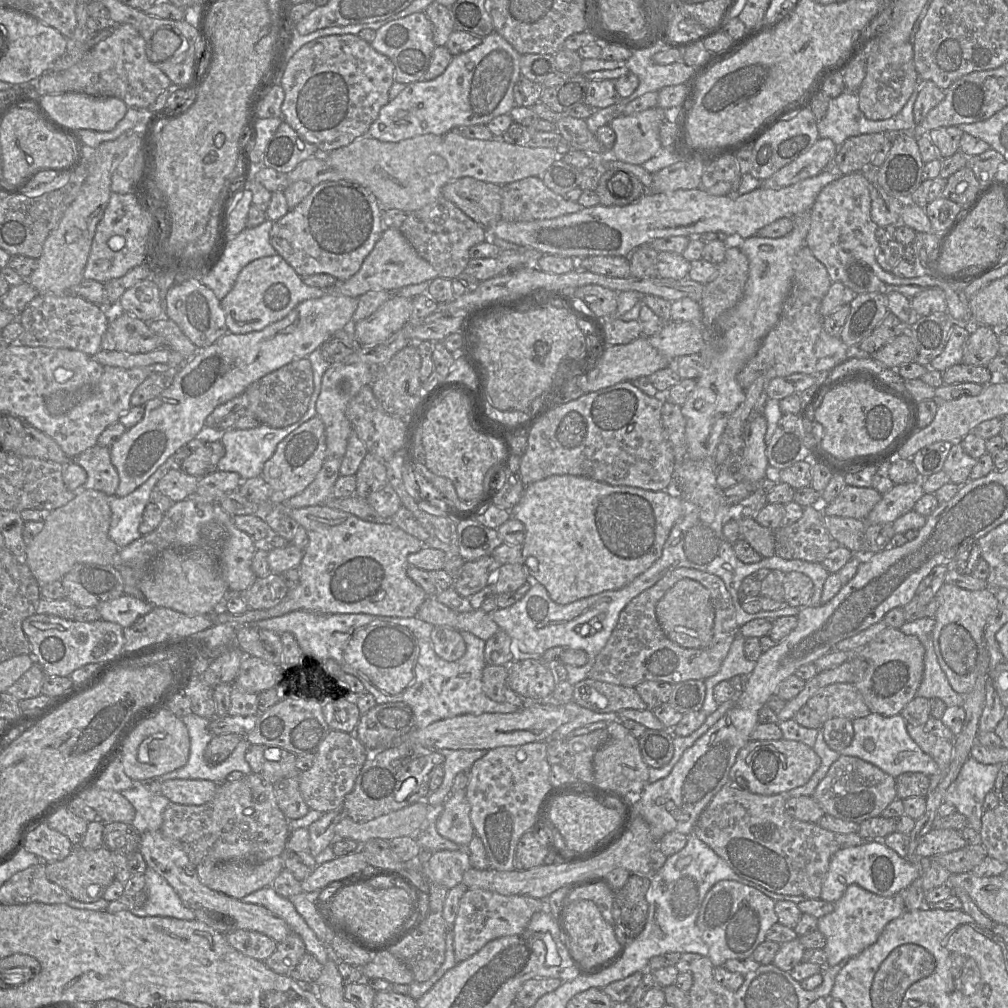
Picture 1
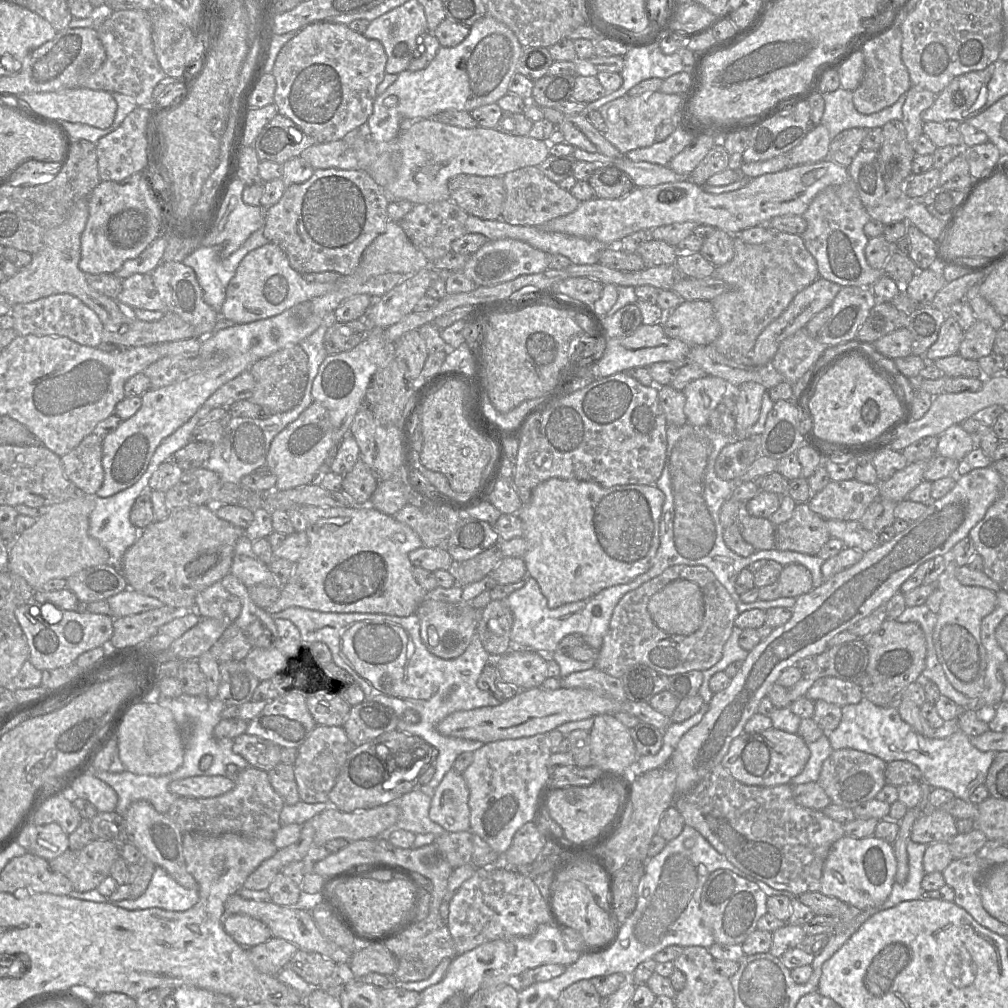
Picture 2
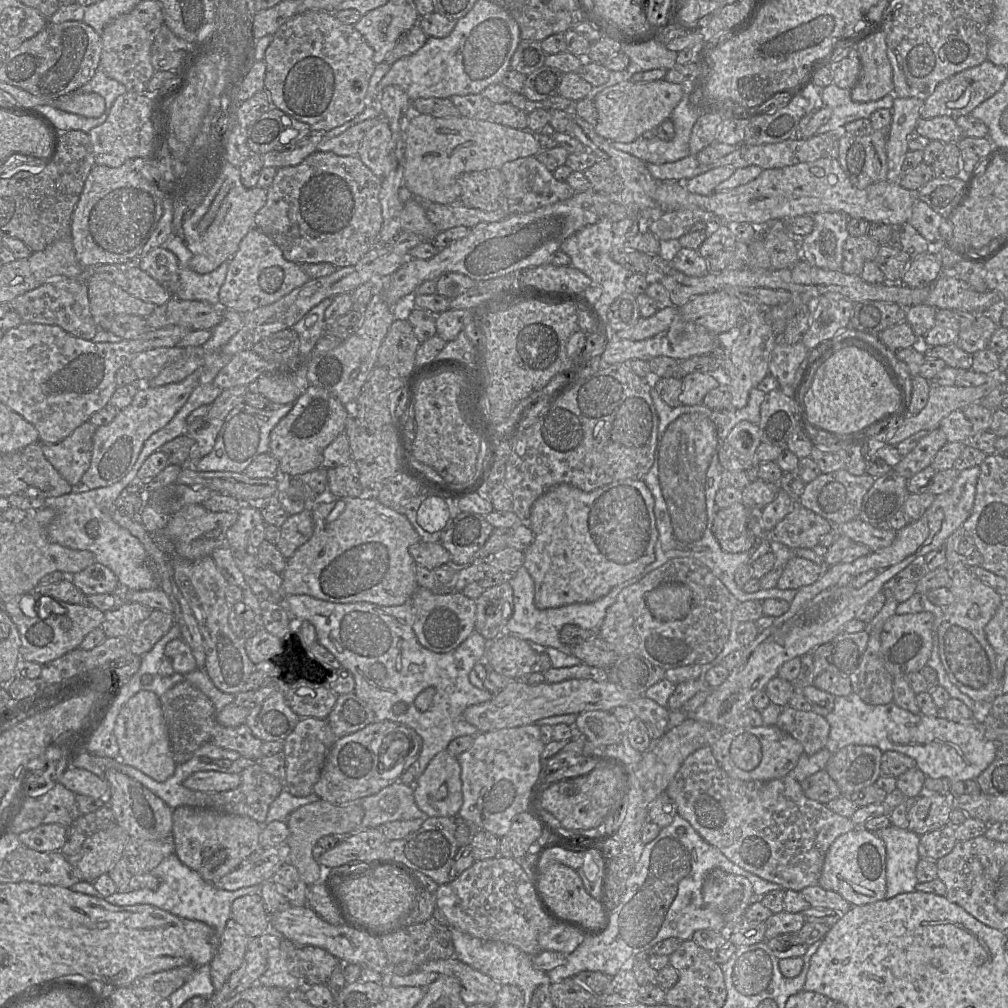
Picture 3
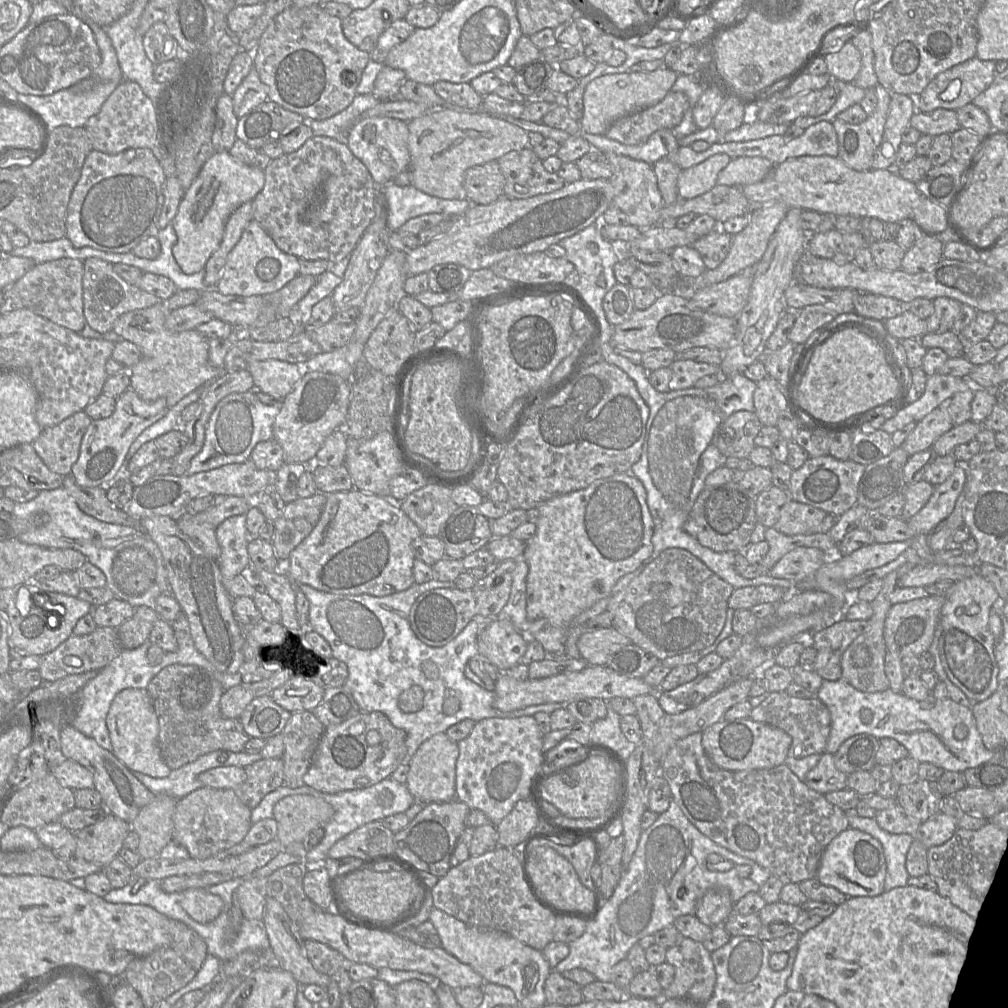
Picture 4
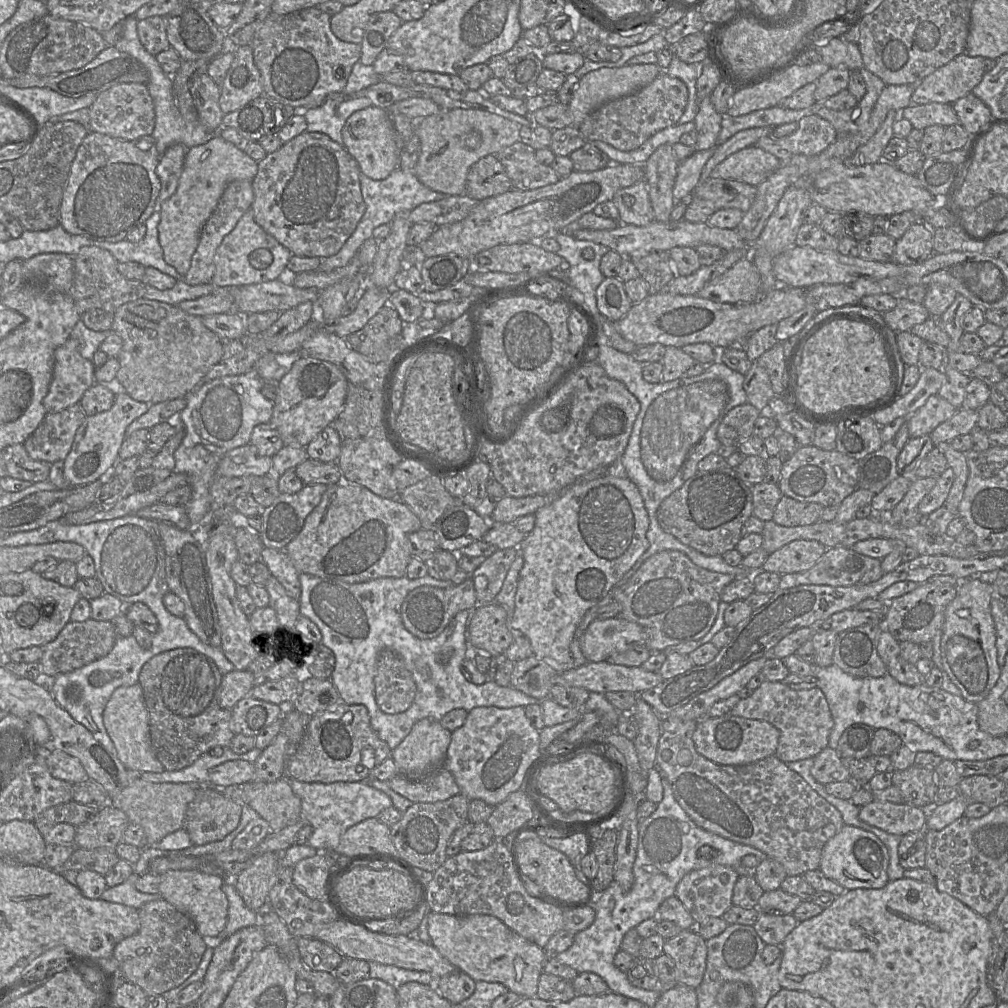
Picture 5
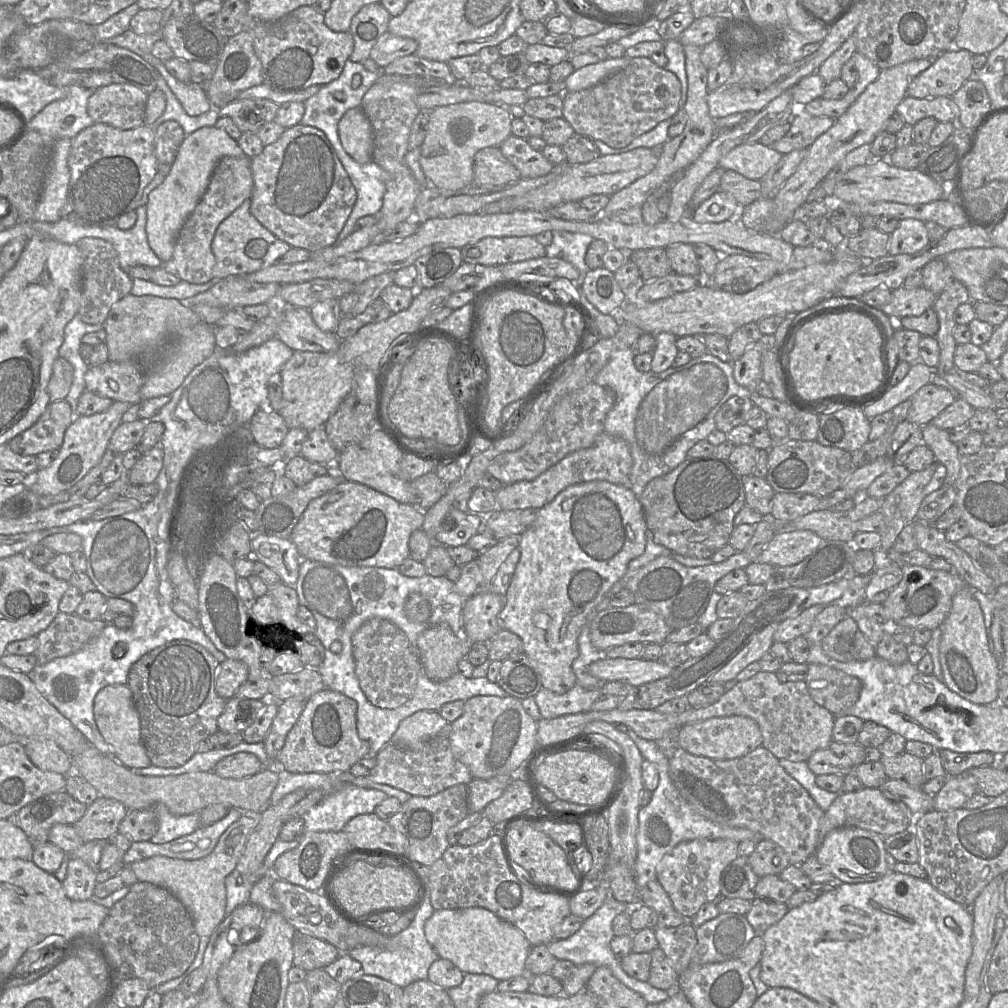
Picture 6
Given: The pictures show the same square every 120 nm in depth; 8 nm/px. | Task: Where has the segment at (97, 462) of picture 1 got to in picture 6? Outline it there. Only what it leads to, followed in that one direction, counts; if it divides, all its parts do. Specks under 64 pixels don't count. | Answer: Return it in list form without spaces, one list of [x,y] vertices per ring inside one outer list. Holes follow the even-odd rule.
[[[50,402],[37,422],[12,438],[7,445],[20,455],[36,456],[45,451],[58,451],[65,431],[74,418],[75,414],[68,402]]]

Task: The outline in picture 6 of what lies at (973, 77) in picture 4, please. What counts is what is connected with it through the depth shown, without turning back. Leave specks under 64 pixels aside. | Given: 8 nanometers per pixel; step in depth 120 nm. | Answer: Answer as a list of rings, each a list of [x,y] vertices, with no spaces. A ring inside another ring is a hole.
[[[947,50],[913,78],[907,95],[918,99],[951,97],[974,74],[973,55],[967,50]]]

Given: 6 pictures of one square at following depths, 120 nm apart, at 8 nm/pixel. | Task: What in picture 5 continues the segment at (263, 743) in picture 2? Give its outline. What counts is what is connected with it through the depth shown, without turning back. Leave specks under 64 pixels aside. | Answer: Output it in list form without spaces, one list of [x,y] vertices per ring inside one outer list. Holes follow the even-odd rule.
[[[192,648],[162,652],[143,665],[138,684],[142,687],[148,711],[151,745],[166,771],[182,770],[214,747],[229,747],[235,734],[230,729],[231,710],[219,705],[222,676],[212,659]]]

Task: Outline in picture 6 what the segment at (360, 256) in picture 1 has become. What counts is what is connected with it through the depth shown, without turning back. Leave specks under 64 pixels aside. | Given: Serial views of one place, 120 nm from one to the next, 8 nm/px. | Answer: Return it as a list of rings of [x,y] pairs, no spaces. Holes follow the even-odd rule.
[[[300,124],[286,128],[274,143],[250,158],[253,189],[251,214],[272,234],[293,248],[316,252],[337,243],[357,199],[357,192],[337,153],[323,131]]]

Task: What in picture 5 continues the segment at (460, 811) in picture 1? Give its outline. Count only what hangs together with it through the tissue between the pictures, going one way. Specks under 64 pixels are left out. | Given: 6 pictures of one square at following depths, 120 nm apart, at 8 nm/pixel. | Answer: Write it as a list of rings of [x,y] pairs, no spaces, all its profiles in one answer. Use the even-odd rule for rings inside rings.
[[[424,718],[416,722],[404,740],[391,751],[397,774],[409,779],[427,776],[444,765],[451,732],[440,722]]]

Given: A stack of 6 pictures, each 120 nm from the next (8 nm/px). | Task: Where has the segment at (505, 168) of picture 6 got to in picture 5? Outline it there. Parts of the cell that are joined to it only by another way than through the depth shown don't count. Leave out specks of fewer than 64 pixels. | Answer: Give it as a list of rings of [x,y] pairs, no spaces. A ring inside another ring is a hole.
[[[487,155],[475,162],[468,171],[465,193],[479,201],[512,189],[503,164],[496,155]]]

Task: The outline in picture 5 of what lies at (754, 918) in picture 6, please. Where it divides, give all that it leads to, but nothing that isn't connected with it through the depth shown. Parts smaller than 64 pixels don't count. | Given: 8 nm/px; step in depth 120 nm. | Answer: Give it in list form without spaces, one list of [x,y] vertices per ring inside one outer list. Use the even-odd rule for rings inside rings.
[[[760,912],[753,928],[765,944],[781,946],[797,924],[792,914]]]

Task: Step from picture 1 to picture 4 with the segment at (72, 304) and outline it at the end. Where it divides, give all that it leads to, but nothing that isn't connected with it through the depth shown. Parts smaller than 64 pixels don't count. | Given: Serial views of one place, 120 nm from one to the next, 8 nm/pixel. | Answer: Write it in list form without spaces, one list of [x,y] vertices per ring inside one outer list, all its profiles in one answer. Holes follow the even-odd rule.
[[[74,258],[37,263],[14,285],[23,304],[34,313],[80,333],[87,323],[83,312],[83,261]]]

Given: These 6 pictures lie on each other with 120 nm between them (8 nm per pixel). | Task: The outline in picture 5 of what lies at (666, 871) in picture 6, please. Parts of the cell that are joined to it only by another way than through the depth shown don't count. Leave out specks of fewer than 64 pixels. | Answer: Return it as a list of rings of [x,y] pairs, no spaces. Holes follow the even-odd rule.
[[[715,864],[692,870],[677,884],[675,896],[696,924],[722,917],[733,905],[733,888],[739,875],[726,865]]]

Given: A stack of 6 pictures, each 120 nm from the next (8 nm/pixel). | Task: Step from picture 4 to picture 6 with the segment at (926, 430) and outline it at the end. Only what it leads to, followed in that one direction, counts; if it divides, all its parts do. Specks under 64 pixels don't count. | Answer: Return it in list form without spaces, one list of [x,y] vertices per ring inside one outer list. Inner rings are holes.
[[[928,383],[913,396],[907,420],[921,427],[931,421],[955,401],[954,394],[941,386]]]

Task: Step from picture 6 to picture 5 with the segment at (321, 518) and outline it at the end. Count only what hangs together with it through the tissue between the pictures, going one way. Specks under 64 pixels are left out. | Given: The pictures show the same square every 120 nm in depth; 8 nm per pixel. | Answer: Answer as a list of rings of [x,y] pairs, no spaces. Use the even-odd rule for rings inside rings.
[[[342,481],[328,486],[320,503],[305,519],[298,535],[287,544],[285,552],[299,573],[323,580],[362,583],[383,577],[404,577],[411,555],[409,535],[422,528],[420,519],[400,499],[386,499],[368,488]]]

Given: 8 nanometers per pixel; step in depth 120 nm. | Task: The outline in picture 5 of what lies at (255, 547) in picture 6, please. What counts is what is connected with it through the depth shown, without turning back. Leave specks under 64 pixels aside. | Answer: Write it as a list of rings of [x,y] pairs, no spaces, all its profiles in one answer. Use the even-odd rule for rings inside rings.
[[[264,547],[261,561],[266,564],[271,575],[286,589],[288,595],[299,601],[301,596],[300,573],[294,567],[285,550]]]

